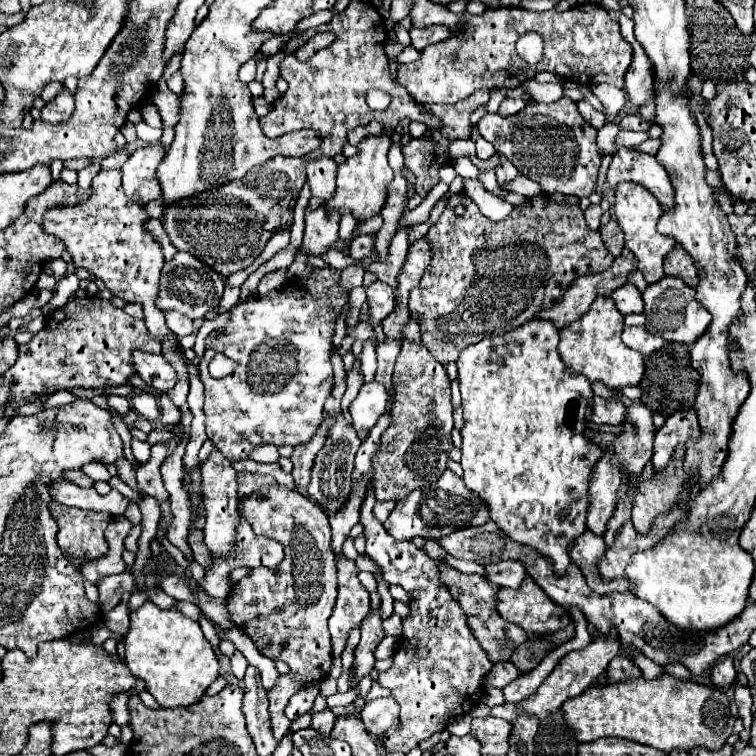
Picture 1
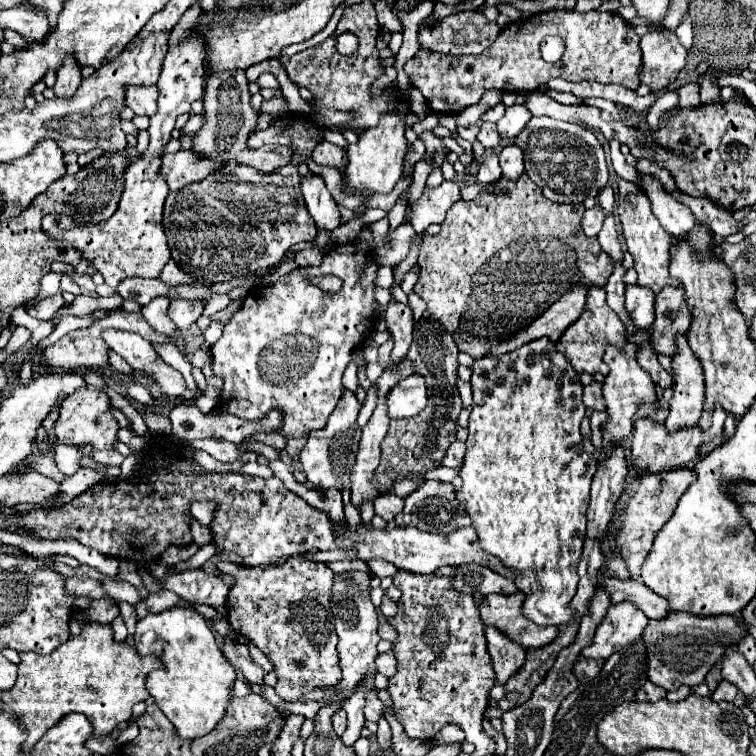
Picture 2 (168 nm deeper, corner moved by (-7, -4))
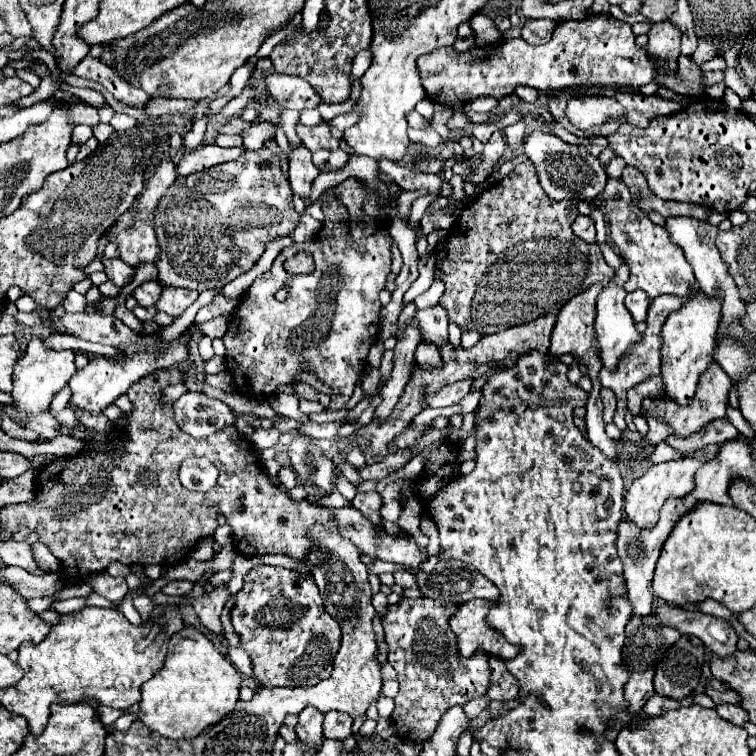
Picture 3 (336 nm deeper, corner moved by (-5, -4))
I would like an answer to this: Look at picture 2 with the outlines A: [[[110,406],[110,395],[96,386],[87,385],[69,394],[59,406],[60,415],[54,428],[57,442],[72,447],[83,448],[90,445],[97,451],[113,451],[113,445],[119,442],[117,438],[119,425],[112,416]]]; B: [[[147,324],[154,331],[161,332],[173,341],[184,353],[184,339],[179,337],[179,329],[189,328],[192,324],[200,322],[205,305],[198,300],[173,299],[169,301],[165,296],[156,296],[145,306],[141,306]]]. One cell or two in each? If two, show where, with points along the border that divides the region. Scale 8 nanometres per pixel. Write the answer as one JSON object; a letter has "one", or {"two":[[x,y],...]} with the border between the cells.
{"A":"one","B":{"two":[[169,301],[166,314],[178,329]]}}

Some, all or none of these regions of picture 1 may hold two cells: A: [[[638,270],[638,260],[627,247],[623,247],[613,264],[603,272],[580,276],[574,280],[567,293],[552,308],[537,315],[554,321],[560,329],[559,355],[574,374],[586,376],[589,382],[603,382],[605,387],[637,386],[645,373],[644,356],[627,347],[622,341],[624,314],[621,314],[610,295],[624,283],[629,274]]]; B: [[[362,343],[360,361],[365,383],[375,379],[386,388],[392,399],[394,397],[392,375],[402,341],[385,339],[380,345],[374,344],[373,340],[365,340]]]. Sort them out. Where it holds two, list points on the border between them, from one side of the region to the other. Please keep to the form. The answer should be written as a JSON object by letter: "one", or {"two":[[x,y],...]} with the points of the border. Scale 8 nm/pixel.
{"A":{"two":[[609,297],[599,295],[582,315],[560,329]]},"B":{"two":[[376,345],[376,362],[374,378]]}}

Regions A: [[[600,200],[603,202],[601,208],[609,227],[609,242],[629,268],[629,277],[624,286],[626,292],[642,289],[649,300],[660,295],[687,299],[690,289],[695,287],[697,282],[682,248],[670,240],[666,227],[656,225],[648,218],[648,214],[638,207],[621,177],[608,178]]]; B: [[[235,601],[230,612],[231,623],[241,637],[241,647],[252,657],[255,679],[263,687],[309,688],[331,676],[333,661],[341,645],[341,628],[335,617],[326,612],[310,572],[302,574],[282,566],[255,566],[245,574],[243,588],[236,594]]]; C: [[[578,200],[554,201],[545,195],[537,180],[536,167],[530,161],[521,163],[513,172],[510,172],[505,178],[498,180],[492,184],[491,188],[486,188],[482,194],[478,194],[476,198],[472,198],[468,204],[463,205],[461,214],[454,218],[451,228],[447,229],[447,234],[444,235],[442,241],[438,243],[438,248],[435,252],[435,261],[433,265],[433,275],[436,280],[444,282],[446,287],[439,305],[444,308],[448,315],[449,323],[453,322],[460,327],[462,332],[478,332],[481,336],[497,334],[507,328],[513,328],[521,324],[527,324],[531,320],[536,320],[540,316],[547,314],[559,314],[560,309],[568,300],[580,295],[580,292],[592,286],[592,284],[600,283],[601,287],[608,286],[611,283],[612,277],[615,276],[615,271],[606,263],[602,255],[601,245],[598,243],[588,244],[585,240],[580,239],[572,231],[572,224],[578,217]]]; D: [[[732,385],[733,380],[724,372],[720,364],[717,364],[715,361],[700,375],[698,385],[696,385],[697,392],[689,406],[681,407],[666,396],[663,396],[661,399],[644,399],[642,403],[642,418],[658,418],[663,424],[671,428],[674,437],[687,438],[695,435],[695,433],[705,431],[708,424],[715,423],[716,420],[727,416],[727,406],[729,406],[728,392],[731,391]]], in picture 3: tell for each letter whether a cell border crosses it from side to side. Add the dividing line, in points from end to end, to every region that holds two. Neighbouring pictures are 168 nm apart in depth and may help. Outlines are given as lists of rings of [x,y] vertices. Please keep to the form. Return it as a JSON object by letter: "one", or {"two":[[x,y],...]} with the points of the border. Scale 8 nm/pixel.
{"A":"one","B":"one","C":"one","D":"one"}

